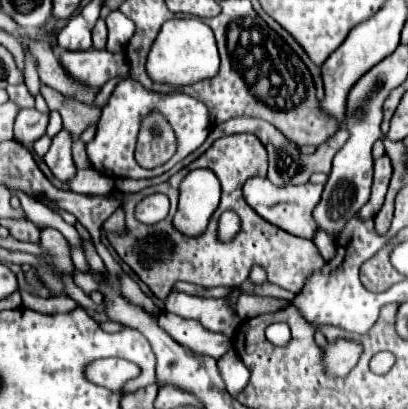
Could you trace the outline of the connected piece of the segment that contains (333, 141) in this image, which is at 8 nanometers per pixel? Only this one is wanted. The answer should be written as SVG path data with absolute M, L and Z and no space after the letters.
M231 118L231 120L223 122L223 124L215 124L215 126L211 128L211 134L209 134L209 138L205 140L205 144L203 144L195 154L191 154L191 156L187 156L183 162L179 162L179 164L171 170L171 174L177 172L177 170L181 170L183 166L187 166L187 164L189 164L191 160L195 160L197 156L201 156L201 150L203 150L205 146L209 148L209 146L213 144L213 140L217 140L217 138L221 138L221 136L241 134L241 132L255 134L255 136L263 142L263 146L267 148L267 154L269 154L269 172L267 172L267 178L269 178L273 184L277 184L277 186L285 186L285 184L303 184L303 182L309 180L309 176L311 176L313 172L329 174L329 172L331 172L331 160L333 160L333 157L337 154L339 148L341 148L341 144L347 140L347 132L341 128L339 132L336 132L322 144L315 153L303 154L301 148L299 148L293 140L287 140L287 138L285 138L275 126L271 126L269 122L259 120L259 118Z

